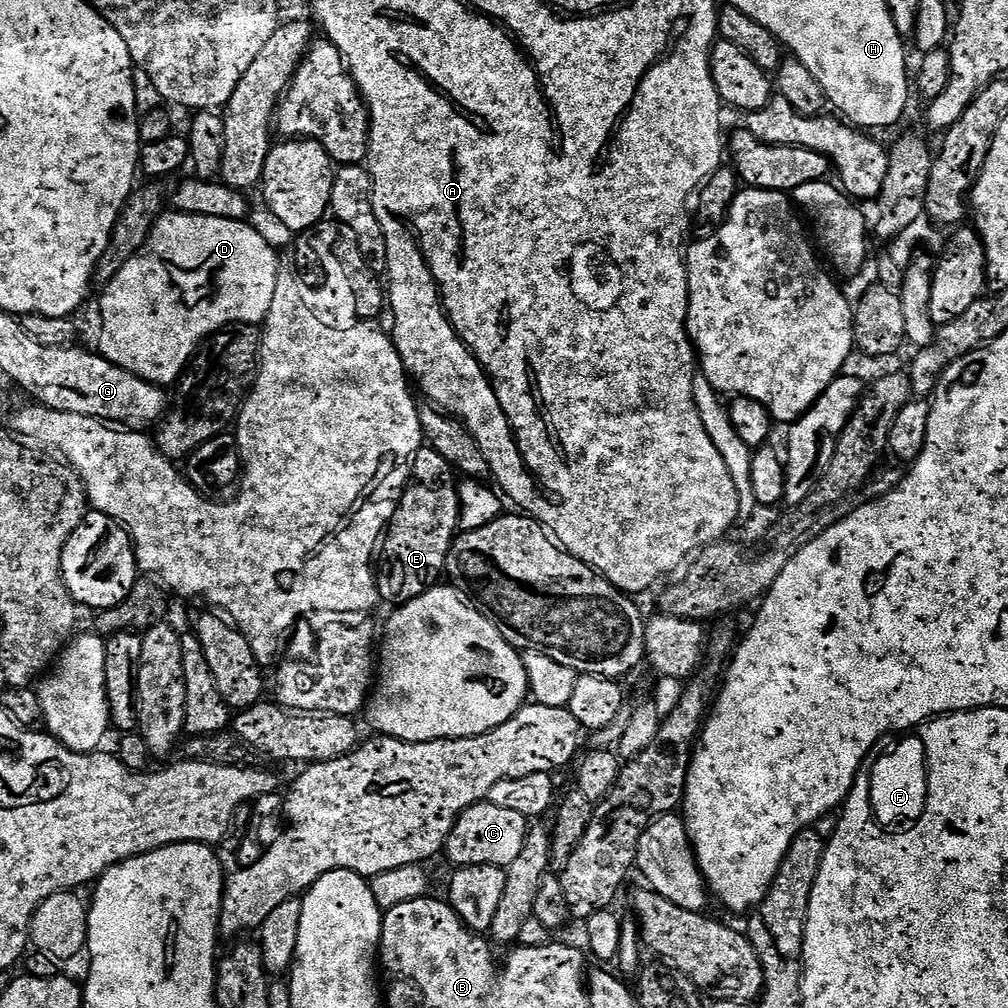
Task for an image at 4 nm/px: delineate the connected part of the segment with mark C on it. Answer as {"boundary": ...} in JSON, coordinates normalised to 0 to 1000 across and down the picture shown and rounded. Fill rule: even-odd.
{"boundary":[[[477,796],[466,800],[450,815],[450,823],[446,823],[442,838],[442,850],[452,861],[462,859],[494,859],[501,863],[514,851],[518,839],[522,839],[522,831],[526,820],[525,811],[513,808],[511,804],[502,804],[502,800],[490,800]]]}

